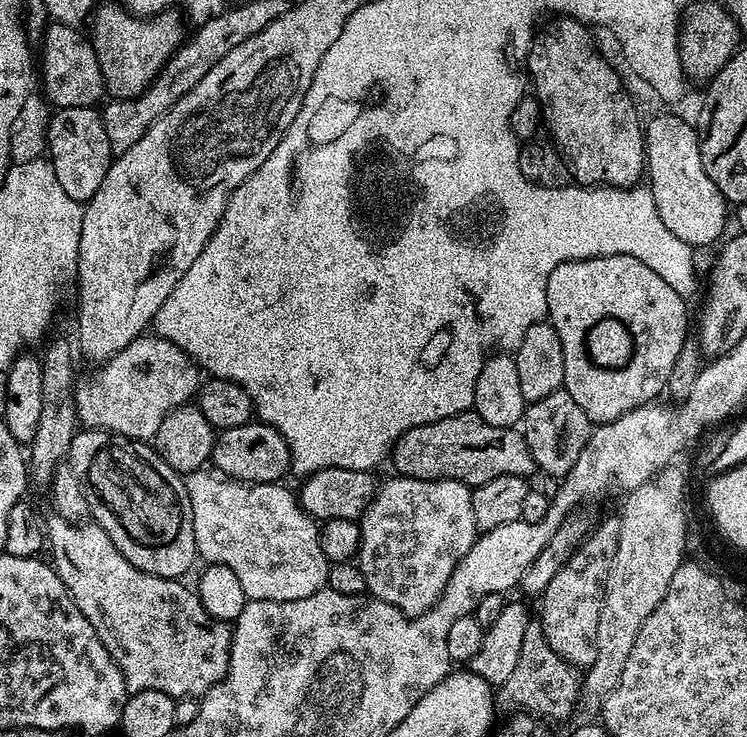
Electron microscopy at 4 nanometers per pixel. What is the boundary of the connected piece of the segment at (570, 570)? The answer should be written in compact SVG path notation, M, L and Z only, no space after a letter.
M612 514L601 519L578 550L554 574L550 586L539 597L541 604L538 623L546 634L546 642L556 653L577 670L586 670L598 658L598 614L602 614L604 586L608 583L608 571L612 568L614 554L618 550L620 517Z

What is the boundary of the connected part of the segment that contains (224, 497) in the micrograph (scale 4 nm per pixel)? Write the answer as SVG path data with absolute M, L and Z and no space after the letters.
M199 470L191 472L186 476L188 486L188 497L190 498L190 510L194 514L194 542L199 559L211 564L221 564L234 570L239 585L245 590L248 600L273 600L274 602L286 602L306 598L310 594L320 591L328 582L328 559L322 554L322 542L320 541L320 524L313 520L298 499L297 493L288 488L283 488L283 483L275 482L270 484L244 483L241 480L232 479L223 472L217 470Z

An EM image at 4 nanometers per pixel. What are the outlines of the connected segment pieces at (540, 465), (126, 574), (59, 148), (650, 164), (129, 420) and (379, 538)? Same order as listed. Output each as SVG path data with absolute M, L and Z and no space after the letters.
M563 390L531 401L524 409L522 431L526 446L537 469L555 478L563 478L572 469L574 462L578 462L578 454L582 454L593 427L593 421L589 420L582 406L578 406L578 402L574 402L574 398L570 398L570 394Z
M49 515L46 520L46 548L52 557L50 563L58 578L68 587L78 610L86 614L90 626L94 626L97 638L114 658L129 693L142 690L158 690L173 698L180 696L203 697L204 693L224 678L232 657L233 629L223 620L216 620L203 608L197 593L180 584L179 579L167 580L149 572L138 570L110 542L106 530L95 522L73 522Z
M70 106L56 108L48 121L47 159L58 174L58 183L70 198L86 202L102 186L106 170L114 159L110 141L106 139L106 126L103 115L95 107Z
M656 116L647 121L644 134L646 180L654 194L654 206L658 206L658 218L662 218L666 230L682 242L699 246L712 244L730 224L730 205L710 182L706 166L702 166L700 136L680 116Z
M155 334L139 336L117 356L111 356L97 368L100 368L97 372L92 372L89 376L81 375L77 379L76 418L85 429L107 432L116 438L151 441L163 424L163 419L176 408L187 405L202 387L202 372L196 361L191 360L178 346L174 346L174 342Z
M395 478L379 485L364 515L360 517L360 555L358 563L366 578L368 592L377 600L394 606L406 616L420 616L436 606L450 582L458 562L478 539L474 522L472 489L457 480L409 480Z

